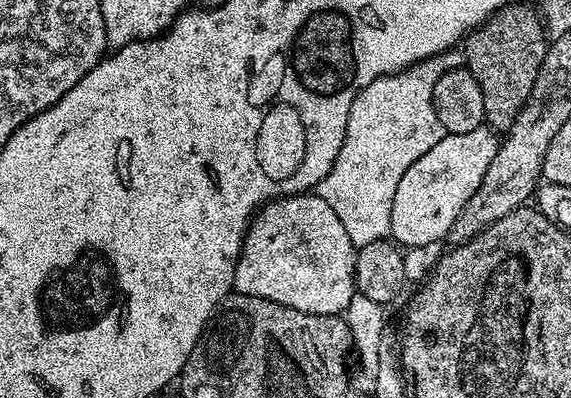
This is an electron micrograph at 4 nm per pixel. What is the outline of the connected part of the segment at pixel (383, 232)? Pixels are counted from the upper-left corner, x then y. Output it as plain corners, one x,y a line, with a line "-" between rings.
461,47
445,51
442,55
433,55
403,71
371,81
371,85
363,88
351,103
347,133
339,149
339,157
335,157
331,173
323,177
319,193
323,201
327,201
331,209
335,209
335,217
343,221
343,229
347,229
354,247
360,249
363,245
371,245
371,241
379,241
389,235
395,193
399,189
399,181
403,181
403,173
407,173
407,169
411,169
411,165
415,165
415,161
419,161
419,157
423,157
427,149
439,145
439,141
443,141
447,134
443,121
439,121
439,113
435,113
435,85
443,77
443,73
463,67
465,63
466,53

